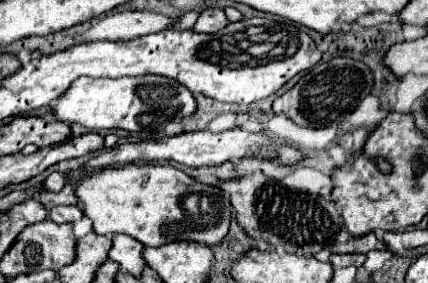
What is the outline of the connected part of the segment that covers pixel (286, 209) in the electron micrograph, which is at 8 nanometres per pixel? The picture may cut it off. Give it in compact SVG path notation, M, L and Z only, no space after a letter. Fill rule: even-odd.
M261 172L217 182L217 188L229 194L239 224L253 238L263 238L277 250L299 256L313 256L323 248L335 254L367 254L369 250L387 250L385 242L379 240L375 234L365 234L365 238L353 238L345 230L345 222L331 200L325 200L319 194L313 196L295 188L281 186L279 182Z

